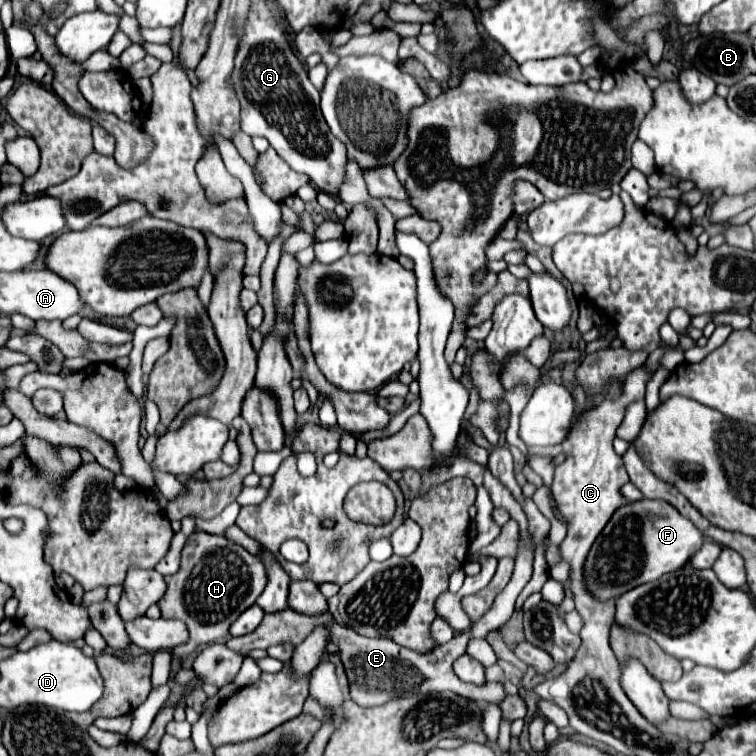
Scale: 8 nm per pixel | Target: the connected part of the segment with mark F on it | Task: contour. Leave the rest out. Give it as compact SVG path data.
M665 500L627 502L617 508L587 556L587 584L595 598L619 598L627 590L683 568L705 542L689 518Z

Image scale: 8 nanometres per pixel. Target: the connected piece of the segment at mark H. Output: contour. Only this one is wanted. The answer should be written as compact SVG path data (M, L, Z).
M193 532L185 542L179 572L167 576L167 592L161 602L157 602L163 618L181 620L189 630L189 640L175 646L173 654L183 660L197 648L227 638L229 626L243 610L255 604L265 586L267 574L257 556L249 554L239 544L233 544L225 536Z

